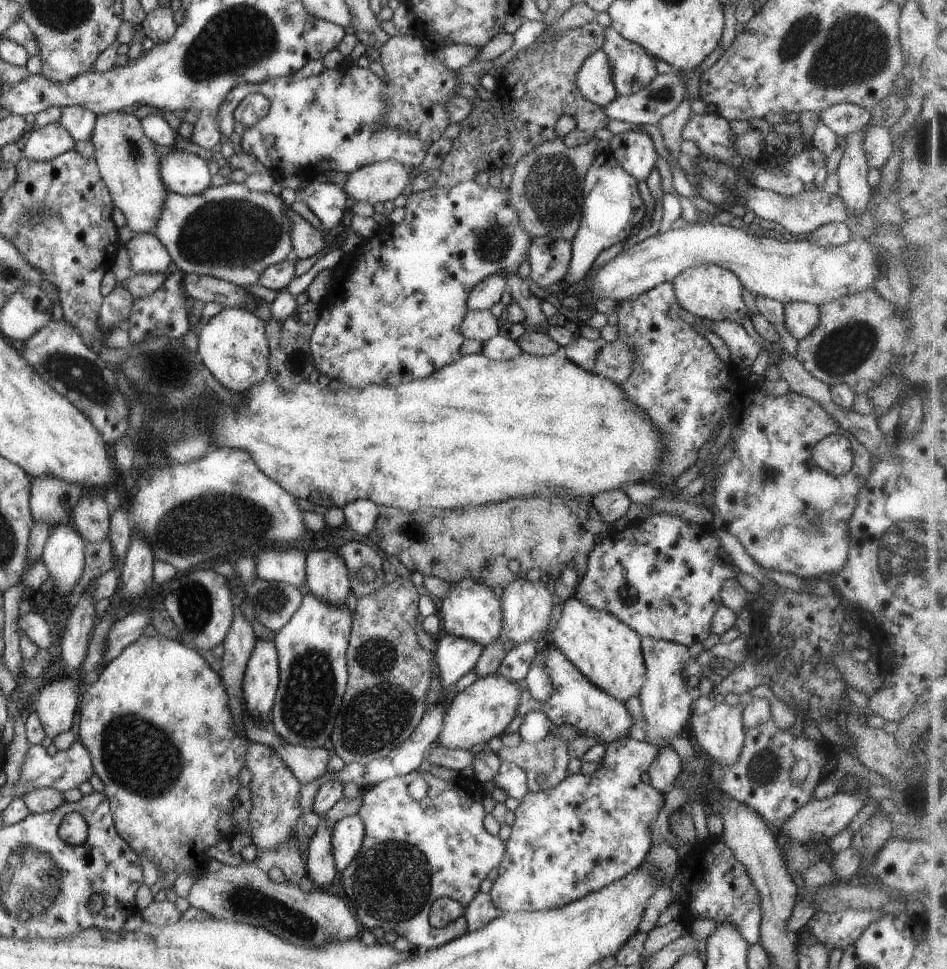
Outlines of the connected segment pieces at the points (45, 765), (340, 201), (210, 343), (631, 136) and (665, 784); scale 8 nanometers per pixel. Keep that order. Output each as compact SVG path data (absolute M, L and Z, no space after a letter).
M80 741L74 742L66 750L56 752L54 756L46 753L46 748L42 744L31 745L30 750L26 752L24 764L20 768L20 776L14 784L14 796L22 797L38 788L53 788L61 793L66 792L76 789L82 782L90 780L94 773L90 752Z
M333 180L324 183L309 181L302 190L296 192L296 199L302 200L310 208L326 230L342 224L348 194Z
M225 308L210 318L198 334L198 357L213 376L234 390L246 390L258 384L267 374L269 365L268 339L264 321L250 310Z
M628 131L614 135L609 142L614 158L640 182L646 181L658 159L652 138L642 131Z
M670 746L660 747L660 752L654 756L647 770L651 786L665 795L674 787L680 770L682 770L682 761L676 751Z

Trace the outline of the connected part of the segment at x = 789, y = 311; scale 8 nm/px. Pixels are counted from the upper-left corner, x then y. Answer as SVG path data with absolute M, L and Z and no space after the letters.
M796 301L790 302L784 308L784 328L796 338L802 340L816 328L820 320L820 309L812 303Z

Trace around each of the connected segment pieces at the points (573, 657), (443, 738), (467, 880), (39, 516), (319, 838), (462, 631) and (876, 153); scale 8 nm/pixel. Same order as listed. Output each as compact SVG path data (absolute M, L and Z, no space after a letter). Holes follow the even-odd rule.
M567 598L562 616L552 630L552 644L602 692L626 702L632 696L639 696L646 680L646 666L641 649L642 637L623 620L610 612L597 611L588 604Z
M496 674L479 678L474 684L461 690L446 708L440 736L435 740L434 746L468 749L482 742L487 743L494 736L501 736L506 726L516 717L516 708L526 689L524 682L516 682Z
M423 767L406 776L380 781L365 790L357 812L365 828L362 848L341 875L347 903L363 929L370 931L371 928L383 928L385 932L394 930L418 949L444 946L469 930L464 916L446 924L444 928L432 928L428 924L428 912L434 900L440 897L457 900L466 908L478 894L480 883L488 876L488 872L502 862L505 841L498 835L490 834L484 827L486 812L482 801L486 795L482 785L472 777L461 775L447 780L436 778L427 767ZM416 775L424 778L428 784L427 794L421 800L414 799L408 792L408 785L414 782Z
M36 476L31 500L36 522L50 522L51 526L67 522L83 492L82 486L68 484L56 476Z
M320 816L317 830L312 836L305 856L307 876L317 888L327 889L338 874L332 854L332 826Z
M462 578L458 582L450 583L449 593L446 598L442 599L440 610L442 626L448 635L468 638L484 647L502 636L501 598L496 595L494 590L480 584L478 580Z
M868 125L866 132L864 132L862 148L864 148L868 166L871 169L882 168L882 164L890 158L890 154L894 150L889 127Z

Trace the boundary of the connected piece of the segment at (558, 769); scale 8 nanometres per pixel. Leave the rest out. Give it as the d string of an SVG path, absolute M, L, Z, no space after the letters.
M549 733L538 742L521 740L515 747L503 745L497 756L500 762L513 762L526 772L530 791L544 792L569 775L568 745Z

